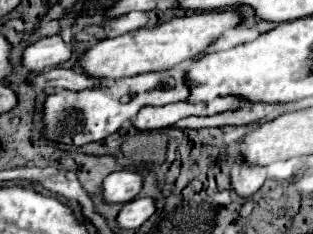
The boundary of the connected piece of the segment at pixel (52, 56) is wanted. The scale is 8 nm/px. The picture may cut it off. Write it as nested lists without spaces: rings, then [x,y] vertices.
[[[57,34],[57,36],[49,36],[49,38],[39,38],[37,42],[29,44],[23,50],[21,64],[31,72],[41,72],[43,68],[57,66],[69,58],[71,58],[71,50]]]

